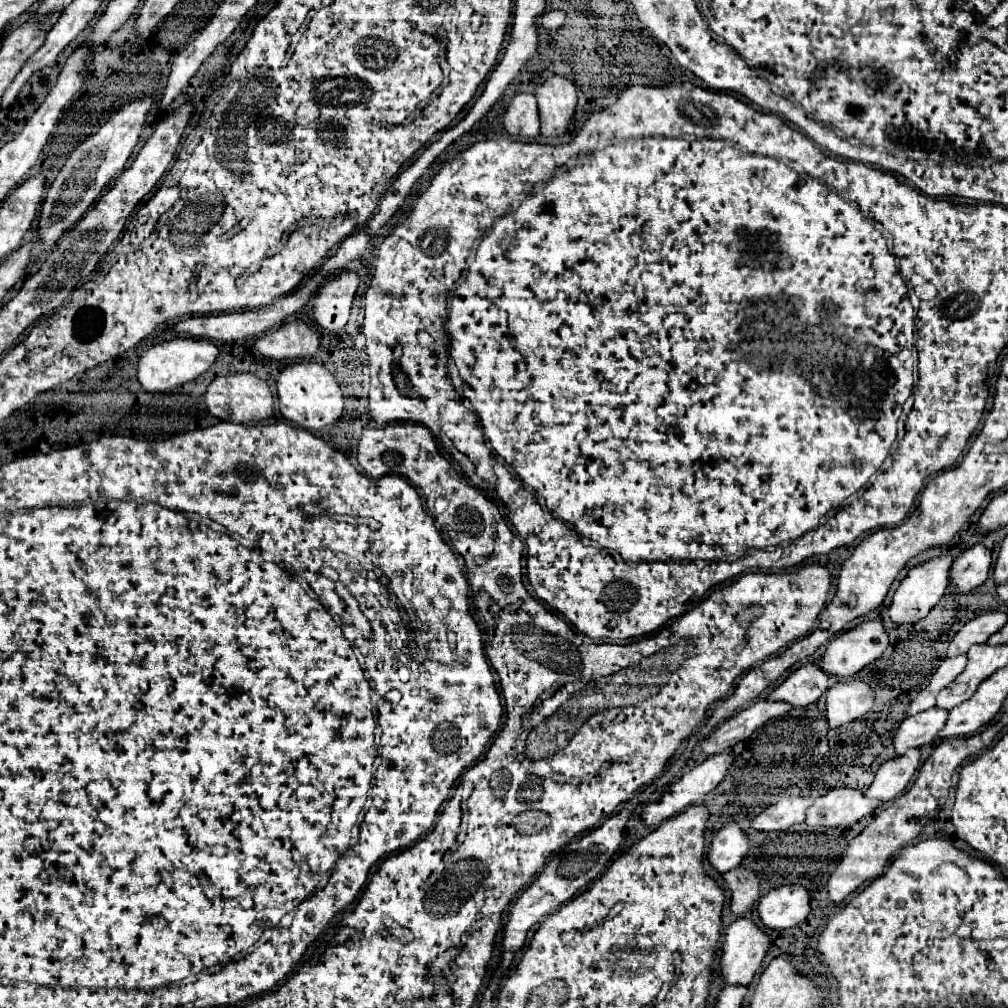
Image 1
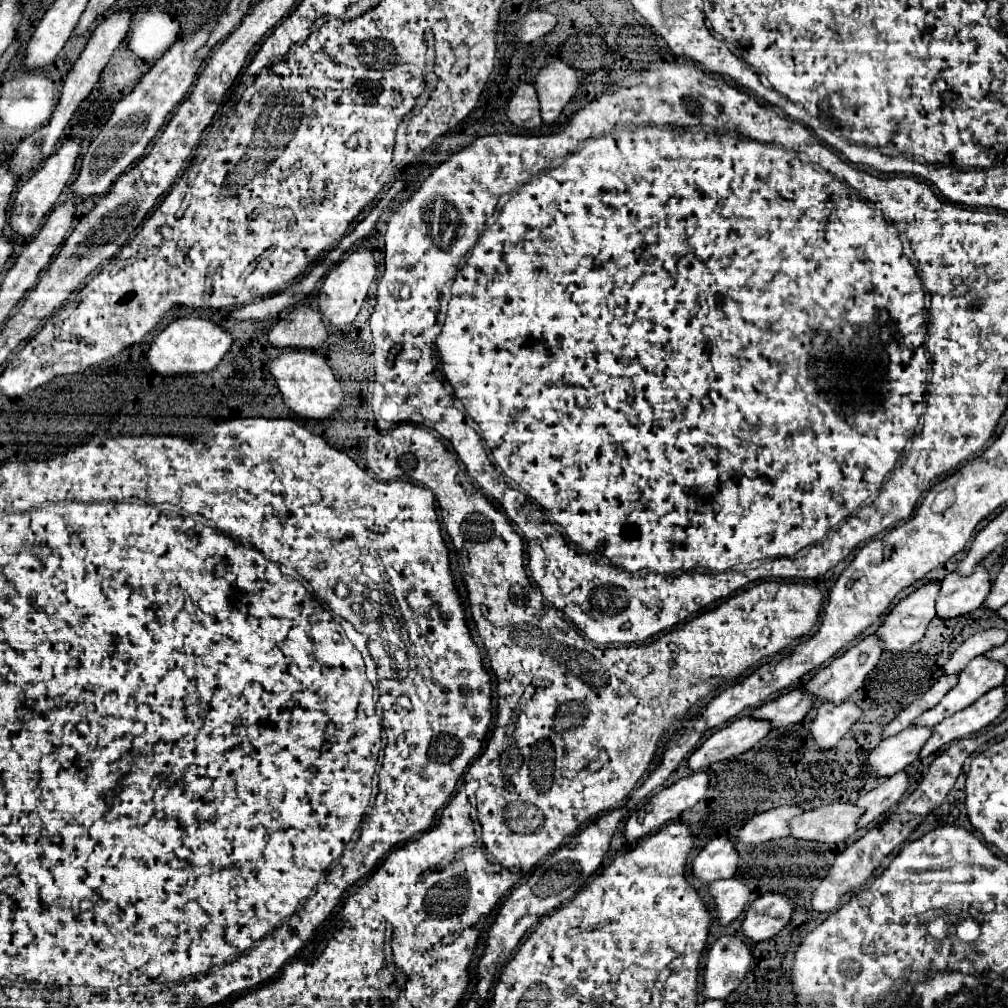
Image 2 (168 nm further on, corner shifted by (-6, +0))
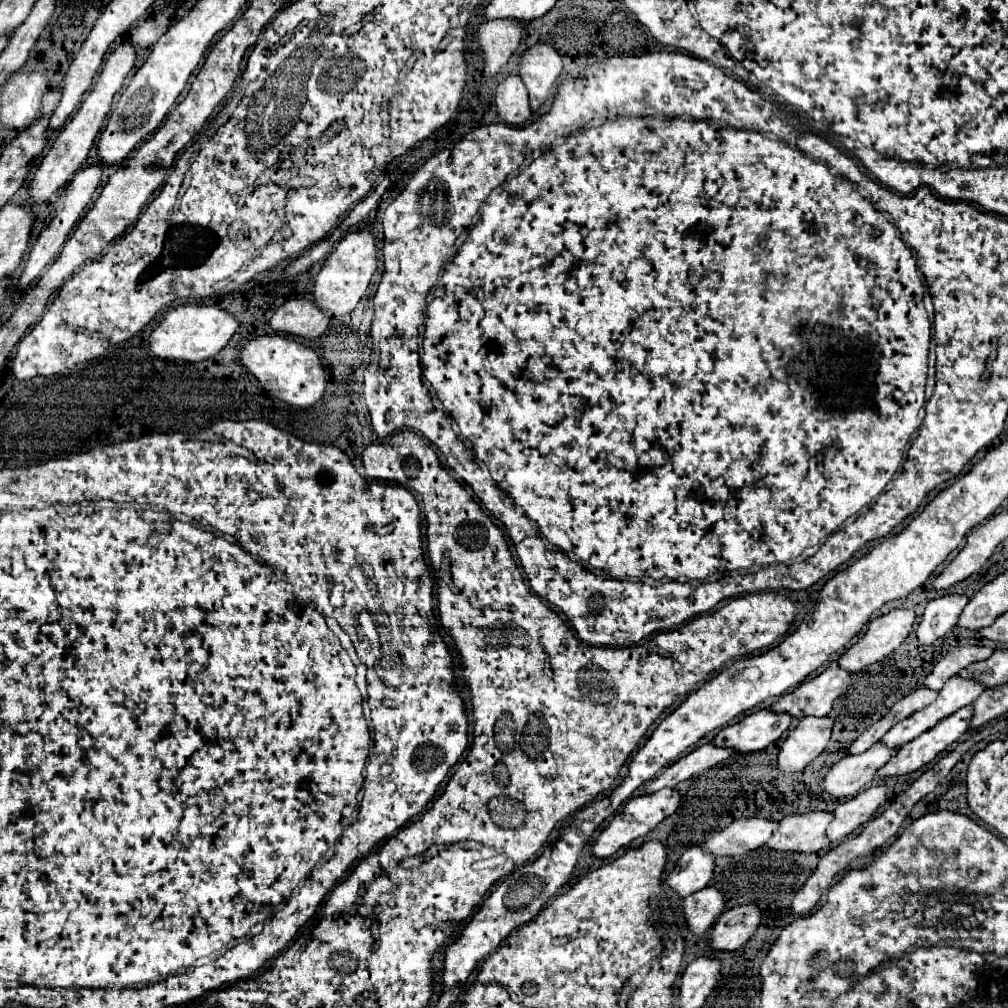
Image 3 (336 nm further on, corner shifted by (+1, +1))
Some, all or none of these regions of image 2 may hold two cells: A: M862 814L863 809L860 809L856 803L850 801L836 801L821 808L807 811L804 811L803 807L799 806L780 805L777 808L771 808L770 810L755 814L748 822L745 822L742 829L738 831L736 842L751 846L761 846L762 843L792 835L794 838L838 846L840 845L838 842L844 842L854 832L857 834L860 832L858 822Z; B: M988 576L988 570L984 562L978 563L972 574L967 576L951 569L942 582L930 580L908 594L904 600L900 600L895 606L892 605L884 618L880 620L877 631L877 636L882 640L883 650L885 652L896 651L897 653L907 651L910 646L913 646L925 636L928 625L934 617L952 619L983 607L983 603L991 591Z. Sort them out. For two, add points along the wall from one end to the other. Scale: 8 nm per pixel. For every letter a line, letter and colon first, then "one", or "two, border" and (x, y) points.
A: two, border (804, 812), (796, 815), (788, 823), (791, 834)
B: two, border (941, 582), (939, 594), (935, 600), (937, 616)

